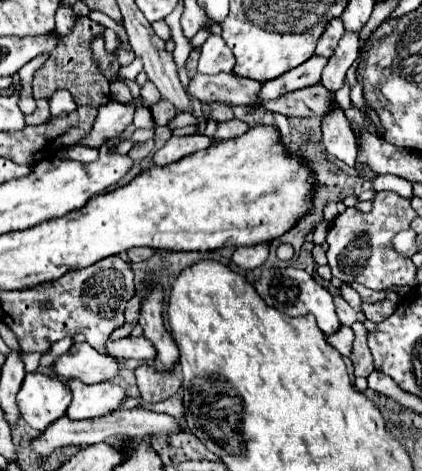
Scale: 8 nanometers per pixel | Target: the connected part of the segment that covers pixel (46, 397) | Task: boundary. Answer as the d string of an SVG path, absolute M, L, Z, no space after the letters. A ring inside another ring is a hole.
M27 373L17 391L21 417L37 431L43 431L49 423L63 417L69 401L69 387L45 373Z

